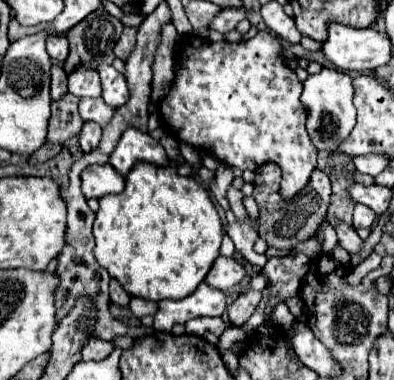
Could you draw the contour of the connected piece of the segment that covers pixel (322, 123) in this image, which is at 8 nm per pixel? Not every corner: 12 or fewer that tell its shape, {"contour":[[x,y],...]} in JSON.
{"contour":[[309,75],[301,103],[319,151],[339,151],[355,127],[353,79]]}

